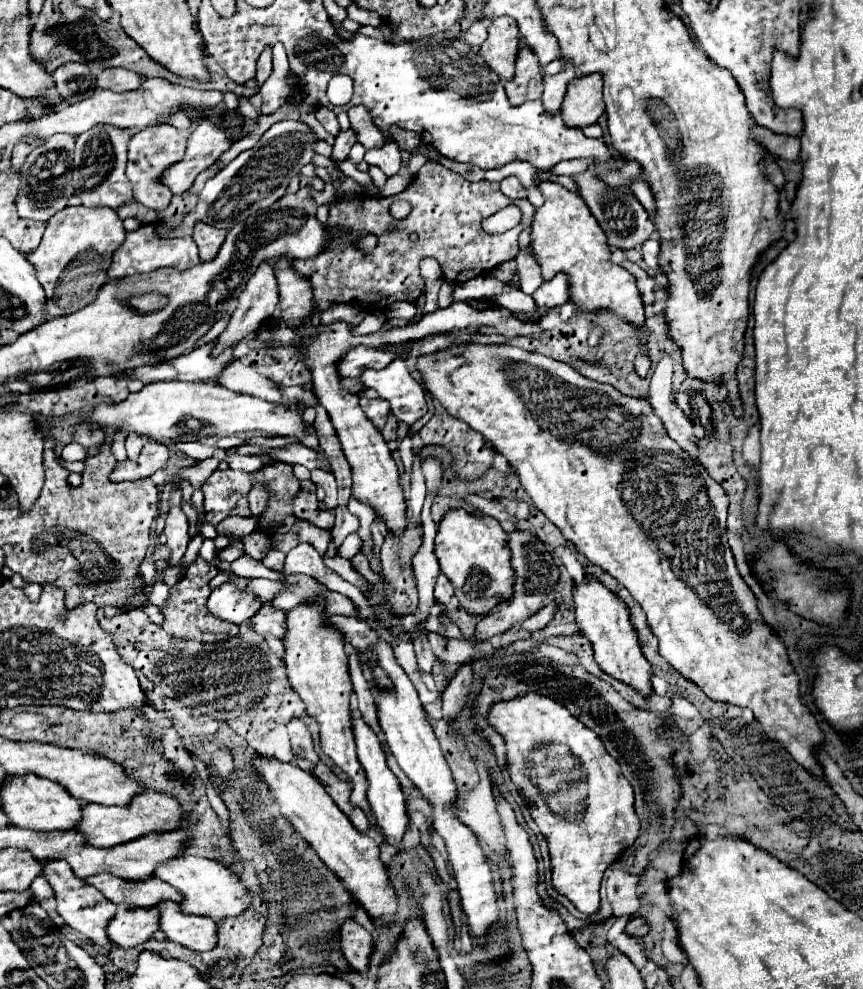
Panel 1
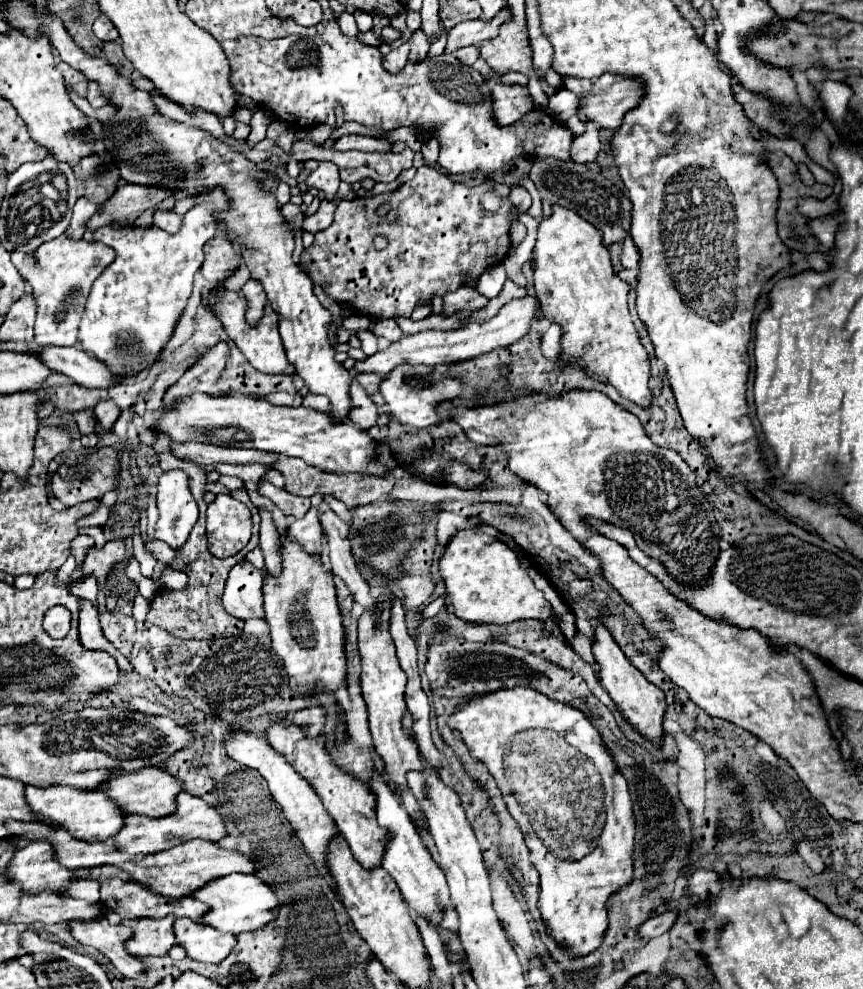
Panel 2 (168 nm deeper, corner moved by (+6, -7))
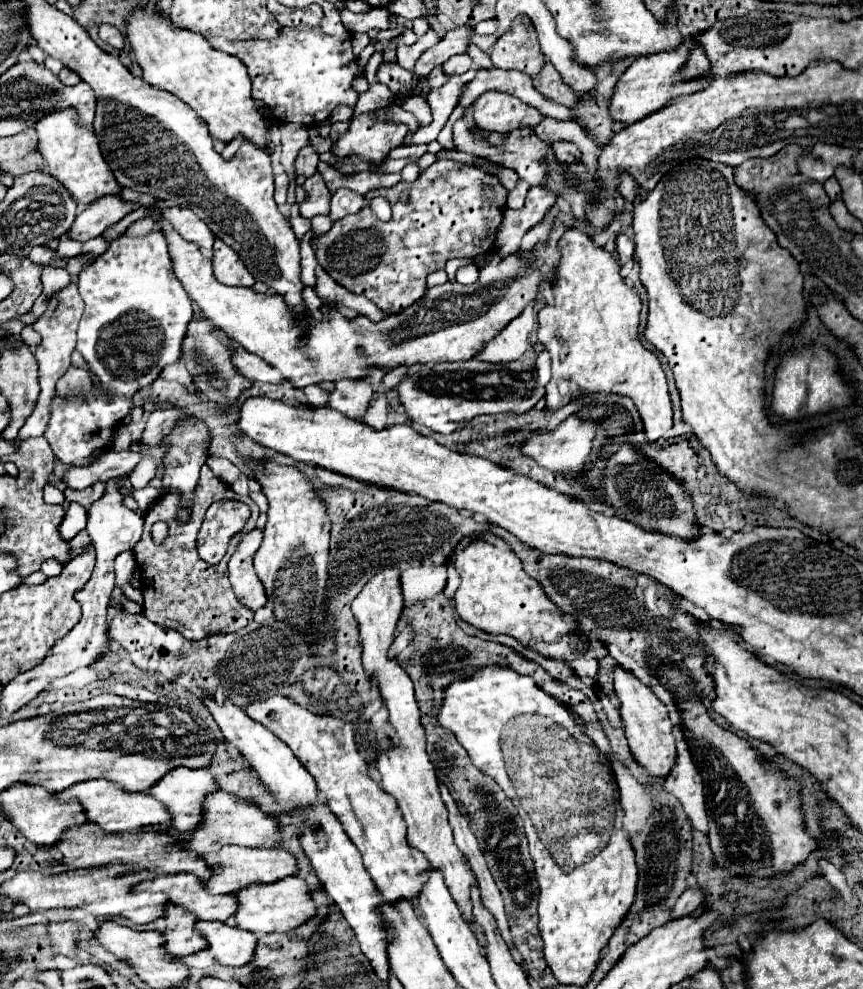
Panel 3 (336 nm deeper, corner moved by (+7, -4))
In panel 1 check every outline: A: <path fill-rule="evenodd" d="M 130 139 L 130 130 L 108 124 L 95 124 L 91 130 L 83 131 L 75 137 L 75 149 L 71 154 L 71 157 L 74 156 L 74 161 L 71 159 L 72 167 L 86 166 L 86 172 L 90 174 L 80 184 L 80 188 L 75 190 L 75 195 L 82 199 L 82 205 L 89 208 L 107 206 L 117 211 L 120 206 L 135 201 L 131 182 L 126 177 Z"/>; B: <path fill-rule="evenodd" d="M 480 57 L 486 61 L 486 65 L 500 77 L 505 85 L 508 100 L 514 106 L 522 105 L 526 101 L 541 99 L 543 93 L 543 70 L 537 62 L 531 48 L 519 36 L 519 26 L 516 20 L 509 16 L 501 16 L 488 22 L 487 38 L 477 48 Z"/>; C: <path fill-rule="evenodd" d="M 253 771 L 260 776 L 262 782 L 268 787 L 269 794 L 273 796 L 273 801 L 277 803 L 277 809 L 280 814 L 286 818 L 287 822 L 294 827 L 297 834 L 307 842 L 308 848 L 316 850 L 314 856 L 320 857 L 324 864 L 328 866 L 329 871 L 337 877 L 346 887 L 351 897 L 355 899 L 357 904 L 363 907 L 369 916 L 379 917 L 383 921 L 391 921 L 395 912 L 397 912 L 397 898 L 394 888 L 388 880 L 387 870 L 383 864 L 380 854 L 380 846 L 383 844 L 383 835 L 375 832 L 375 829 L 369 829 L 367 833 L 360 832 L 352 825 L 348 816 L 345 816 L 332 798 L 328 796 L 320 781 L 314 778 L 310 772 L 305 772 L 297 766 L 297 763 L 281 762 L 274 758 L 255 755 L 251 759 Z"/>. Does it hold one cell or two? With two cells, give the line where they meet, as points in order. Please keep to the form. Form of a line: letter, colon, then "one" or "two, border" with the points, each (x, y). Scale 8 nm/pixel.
A: one
B: two, border (520, 38), (516, 45), (514, 75), (503, 83)
C: one

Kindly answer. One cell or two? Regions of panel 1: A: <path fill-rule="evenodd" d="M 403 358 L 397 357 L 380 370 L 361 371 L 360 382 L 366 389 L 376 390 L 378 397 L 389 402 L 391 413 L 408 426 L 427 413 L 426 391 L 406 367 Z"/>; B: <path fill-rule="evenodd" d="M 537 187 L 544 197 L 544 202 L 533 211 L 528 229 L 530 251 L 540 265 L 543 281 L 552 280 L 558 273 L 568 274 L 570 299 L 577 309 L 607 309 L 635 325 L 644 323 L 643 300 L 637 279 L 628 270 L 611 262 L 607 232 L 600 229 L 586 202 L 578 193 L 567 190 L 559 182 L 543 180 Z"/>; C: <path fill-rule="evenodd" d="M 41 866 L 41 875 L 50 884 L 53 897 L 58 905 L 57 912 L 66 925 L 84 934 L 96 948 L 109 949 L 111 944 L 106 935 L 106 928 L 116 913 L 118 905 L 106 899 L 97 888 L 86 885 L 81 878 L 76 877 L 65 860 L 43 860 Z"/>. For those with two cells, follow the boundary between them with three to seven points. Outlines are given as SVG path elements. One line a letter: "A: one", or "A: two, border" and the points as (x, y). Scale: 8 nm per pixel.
A: one
B: one
C: one

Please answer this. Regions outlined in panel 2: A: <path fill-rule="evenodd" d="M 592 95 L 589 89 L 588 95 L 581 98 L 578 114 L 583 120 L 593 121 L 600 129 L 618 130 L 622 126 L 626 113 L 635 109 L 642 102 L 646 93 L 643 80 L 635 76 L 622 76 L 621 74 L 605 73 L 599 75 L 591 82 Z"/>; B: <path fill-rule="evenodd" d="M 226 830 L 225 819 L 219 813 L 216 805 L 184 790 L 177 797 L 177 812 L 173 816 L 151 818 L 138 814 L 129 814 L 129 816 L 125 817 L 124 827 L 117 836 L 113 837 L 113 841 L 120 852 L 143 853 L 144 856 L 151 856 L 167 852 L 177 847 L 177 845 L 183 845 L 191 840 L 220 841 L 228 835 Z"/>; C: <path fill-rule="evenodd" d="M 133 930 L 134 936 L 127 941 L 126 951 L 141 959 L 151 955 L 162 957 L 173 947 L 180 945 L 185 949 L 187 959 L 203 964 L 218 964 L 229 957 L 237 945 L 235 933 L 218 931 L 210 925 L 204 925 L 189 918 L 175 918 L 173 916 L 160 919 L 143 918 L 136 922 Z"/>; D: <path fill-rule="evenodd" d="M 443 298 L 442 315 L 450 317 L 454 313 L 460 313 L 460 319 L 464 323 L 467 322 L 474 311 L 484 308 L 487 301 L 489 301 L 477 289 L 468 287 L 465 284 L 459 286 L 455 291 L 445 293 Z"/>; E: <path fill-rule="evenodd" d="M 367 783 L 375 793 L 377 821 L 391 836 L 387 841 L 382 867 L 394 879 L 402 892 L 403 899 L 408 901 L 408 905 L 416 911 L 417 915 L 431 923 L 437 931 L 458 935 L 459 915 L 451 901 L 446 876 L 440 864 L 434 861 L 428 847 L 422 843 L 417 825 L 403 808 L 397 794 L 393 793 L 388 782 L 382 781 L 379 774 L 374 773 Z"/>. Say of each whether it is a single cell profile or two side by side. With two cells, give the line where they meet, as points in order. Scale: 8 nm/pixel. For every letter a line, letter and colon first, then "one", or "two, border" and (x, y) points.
A: one
B: one
C: two, border (176, 918), (173, 923), (173, 932), (179, 944)
D: one
E: one

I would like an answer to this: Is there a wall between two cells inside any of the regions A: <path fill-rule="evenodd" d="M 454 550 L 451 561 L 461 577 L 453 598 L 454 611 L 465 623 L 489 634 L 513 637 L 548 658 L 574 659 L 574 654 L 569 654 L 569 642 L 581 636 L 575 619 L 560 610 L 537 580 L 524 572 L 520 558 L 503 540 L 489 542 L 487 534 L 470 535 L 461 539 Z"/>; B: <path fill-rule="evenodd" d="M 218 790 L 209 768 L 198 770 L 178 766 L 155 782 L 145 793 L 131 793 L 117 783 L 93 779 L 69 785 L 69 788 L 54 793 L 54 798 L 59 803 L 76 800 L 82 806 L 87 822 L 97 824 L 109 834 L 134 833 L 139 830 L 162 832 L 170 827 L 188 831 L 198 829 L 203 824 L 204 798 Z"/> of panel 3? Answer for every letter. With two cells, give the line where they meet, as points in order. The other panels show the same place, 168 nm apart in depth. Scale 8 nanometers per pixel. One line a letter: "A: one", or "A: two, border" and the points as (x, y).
A: one
B: two, border (144, 793), (158, 799), (167, 808), (171, 816), (171, 826)

